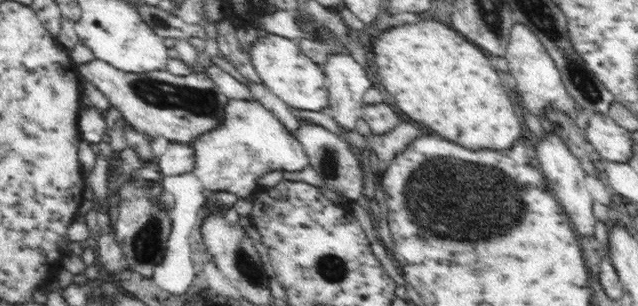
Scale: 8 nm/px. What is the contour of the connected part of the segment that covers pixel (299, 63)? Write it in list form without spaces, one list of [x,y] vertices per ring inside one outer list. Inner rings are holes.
[[[267,33],[265,37],[257,37],[249,41],[247,55],[251,57],[262,84],[288,107],[316,112],[328,107],[329,94],[324,71],[321,65],[315,64],[307,55],[304,55],[297,40]]]

